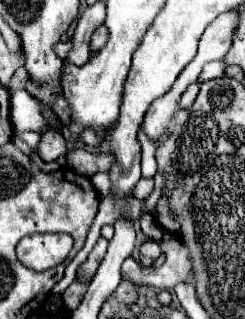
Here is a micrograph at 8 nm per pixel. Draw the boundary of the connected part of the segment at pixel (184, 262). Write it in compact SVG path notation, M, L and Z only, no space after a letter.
M162 239L161 248L166 256L166 262L160 268L144 268L130 256L122 264L122 278L134 282L136 286L154 286L158 290L172 292L174 284L184 282L184 278L192 274L192 264L184 244Z

